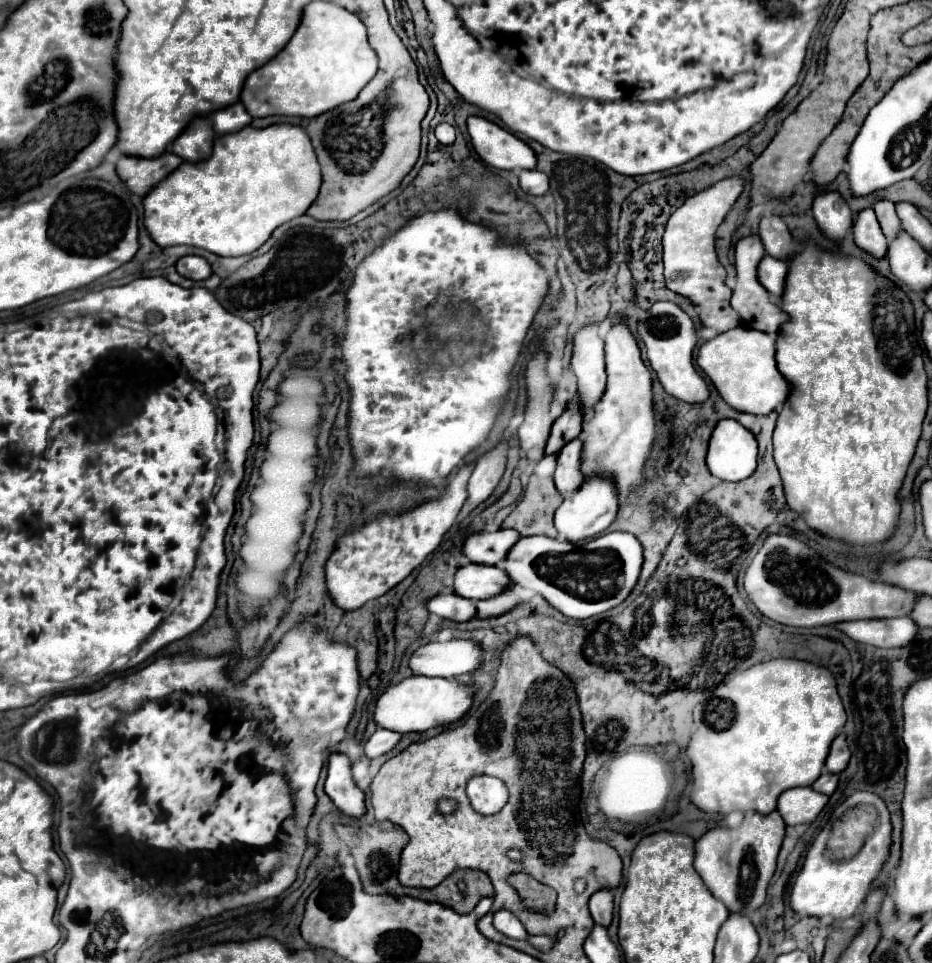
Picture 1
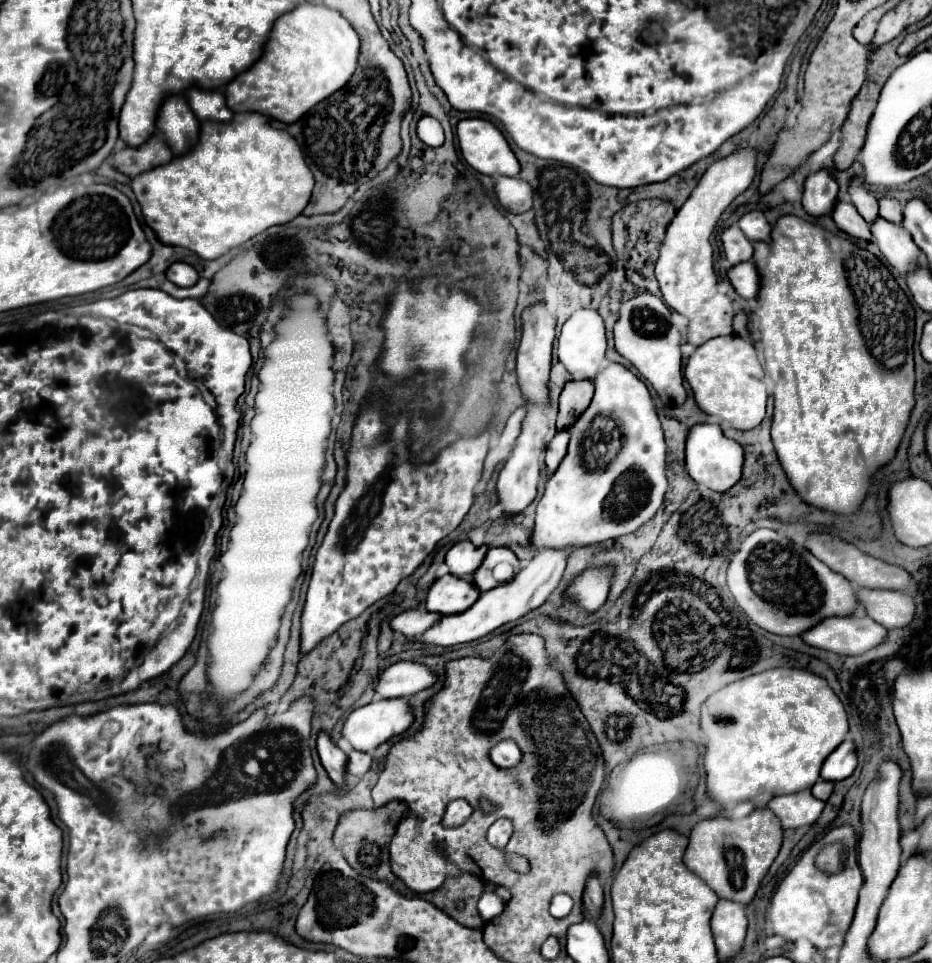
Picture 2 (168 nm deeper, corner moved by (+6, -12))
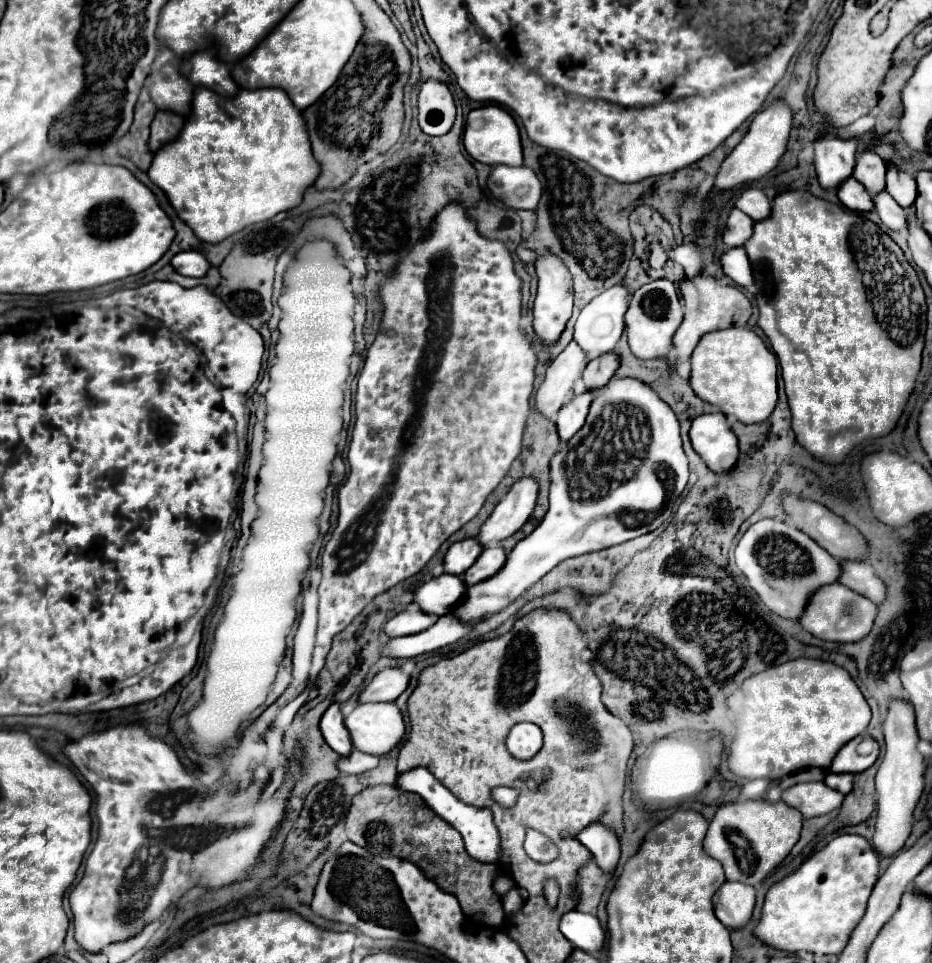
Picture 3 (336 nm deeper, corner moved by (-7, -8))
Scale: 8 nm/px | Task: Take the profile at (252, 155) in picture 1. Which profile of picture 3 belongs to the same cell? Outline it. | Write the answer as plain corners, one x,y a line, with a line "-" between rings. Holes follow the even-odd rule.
197,88
193,112
187,118
179,138
155,152
147,174
151,182
167,194
177,216
181,216
181,220
193,228
199,240
205,240
207,244
219,244
251,224
265,222
279,212
297,208
303,202
307,188
315,184
317,160
313,160
301,112
293,106
283,90
241,88
235,98
227,100
211,90

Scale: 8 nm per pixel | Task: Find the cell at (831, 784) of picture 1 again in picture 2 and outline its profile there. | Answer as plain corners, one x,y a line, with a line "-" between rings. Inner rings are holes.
818,780
814,786
812,786
812,794
818,798
818,800
828,800
830,794
834,790
834,784
832,782
826,782
826,780

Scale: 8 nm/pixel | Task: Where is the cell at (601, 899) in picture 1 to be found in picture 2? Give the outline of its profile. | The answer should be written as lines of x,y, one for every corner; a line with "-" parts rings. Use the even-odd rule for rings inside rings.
590,874
586,880
586,888
584,888
584,904
588,904
588,912
592,912
594,920
602,912
602,902
604,902
604,894
602,894
598,874

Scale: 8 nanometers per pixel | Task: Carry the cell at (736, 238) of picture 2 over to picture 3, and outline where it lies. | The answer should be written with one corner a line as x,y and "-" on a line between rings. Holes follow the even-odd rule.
733,208
727,220
727,228
723,232
723,242
729,248
745,246
745,240
749,240
751,232
753,232
753,220
745,212

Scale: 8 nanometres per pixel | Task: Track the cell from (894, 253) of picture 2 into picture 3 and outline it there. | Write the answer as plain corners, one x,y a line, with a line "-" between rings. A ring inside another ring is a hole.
885,190
881,194
877,194
877,198
875,198
875,212
879,214
881,222
889,230
893,230
893,232
907,232
909,220
907,220
905,210

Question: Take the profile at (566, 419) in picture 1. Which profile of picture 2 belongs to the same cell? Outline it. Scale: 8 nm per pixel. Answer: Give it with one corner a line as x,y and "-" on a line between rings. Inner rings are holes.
570,380
566,382
560,394
560,412
558,412
558,428
570,428
576,422
576,416
584,412
594,394
592,380

